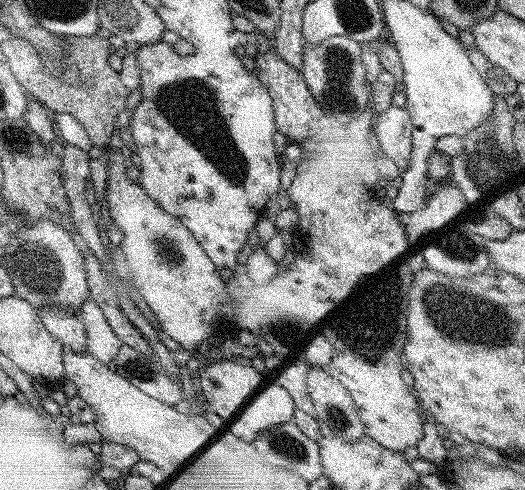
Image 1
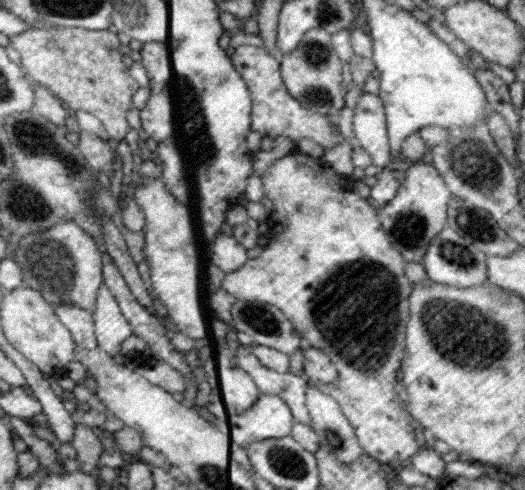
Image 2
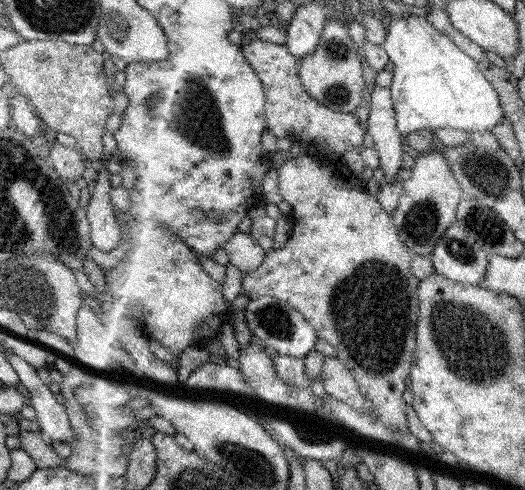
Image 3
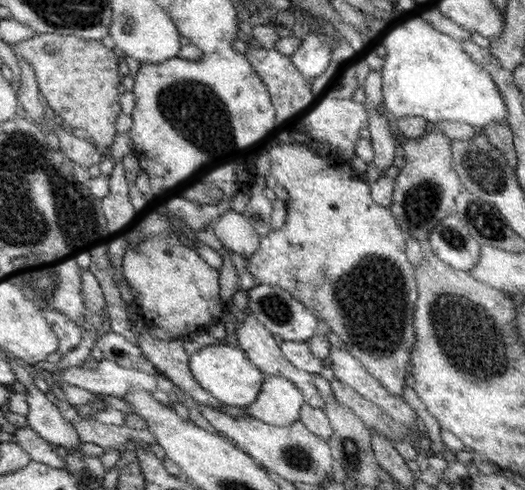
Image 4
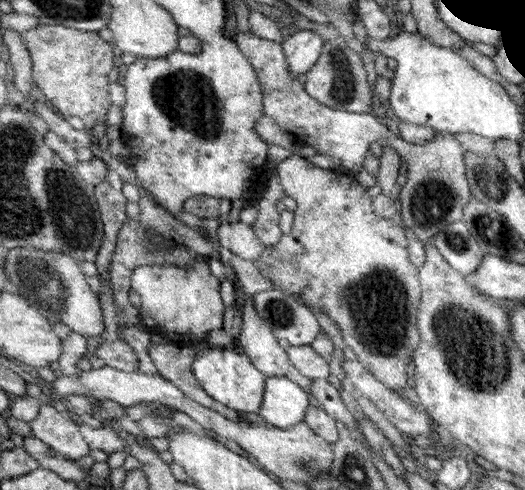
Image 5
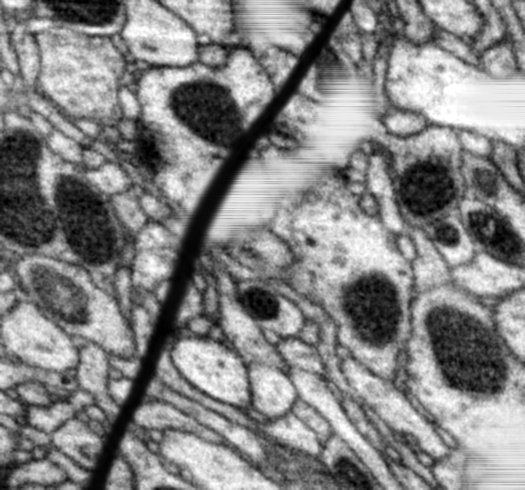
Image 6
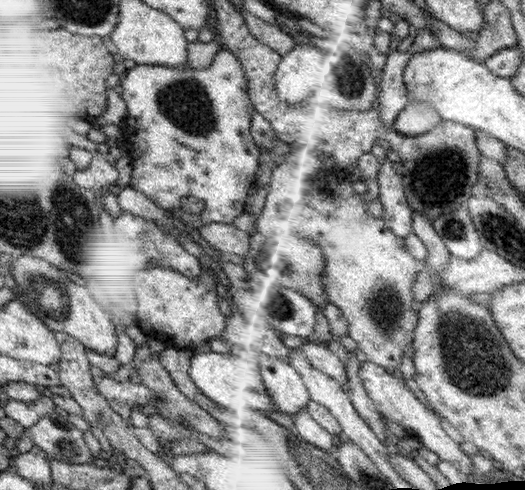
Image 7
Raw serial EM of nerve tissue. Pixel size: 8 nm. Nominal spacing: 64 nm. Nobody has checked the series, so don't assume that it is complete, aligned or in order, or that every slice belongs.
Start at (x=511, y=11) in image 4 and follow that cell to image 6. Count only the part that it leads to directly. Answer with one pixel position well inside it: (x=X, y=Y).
(x=499, y=61)

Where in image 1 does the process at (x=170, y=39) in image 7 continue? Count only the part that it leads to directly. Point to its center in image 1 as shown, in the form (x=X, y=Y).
(x=121, y=11)

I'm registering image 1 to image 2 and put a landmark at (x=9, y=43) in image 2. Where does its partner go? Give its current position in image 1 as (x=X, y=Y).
(x=0, y=48)

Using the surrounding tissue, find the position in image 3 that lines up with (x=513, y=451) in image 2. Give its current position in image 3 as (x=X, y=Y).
(x=519, y=461)

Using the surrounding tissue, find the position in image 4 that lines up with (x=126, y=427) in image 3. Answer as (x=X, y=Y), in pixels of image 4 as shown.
(x=115, y=447)

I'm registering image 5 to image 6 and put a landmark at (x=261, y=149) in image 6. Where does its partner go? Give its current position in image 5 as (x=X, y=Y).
(x=282, y=160)

